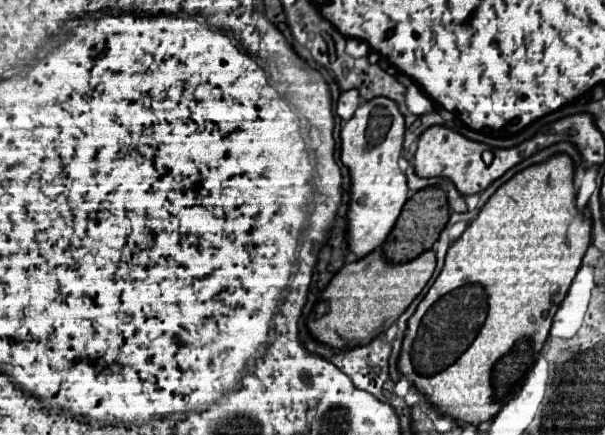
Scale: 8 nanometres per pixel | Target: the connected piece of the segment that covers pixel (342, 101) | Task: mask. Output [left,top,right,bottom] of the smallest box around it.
[337,88,361,120]

